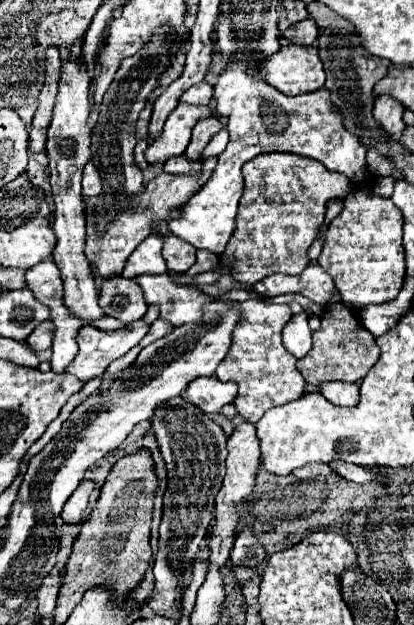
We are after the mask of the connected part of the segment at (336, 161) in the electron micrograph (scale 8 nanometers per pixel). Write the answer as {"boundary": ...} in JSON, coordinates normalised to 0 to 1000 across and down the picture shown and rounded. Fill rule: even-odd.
{"boundary":[[[604,37],[604,56],[594,69],[536,69],[536,91],[570,94],[565,107],[531,117],[517,136],[522,174],[551,190],[556,229],[527,251],[527,264],[493,299],[449,325],[435,350],[411,354],[411,370],[435,382],[464,389],[473,398],[498,398],[517,408],[536,408],[570,366],[570,338],[585,312],[585,264],[628,245],[681,242],[754,251],[773,258],[792,274],[841,280],[855,301],[891,301],[903,283],[884,267],[884,235],[831,206],[821,184],[807,181],[797,149],[768,142],[744,152],[696,155],[667,139],[652,139],[638,126],[614,126],[594,117],[594,94],[575,82],[614,82],[614,37]]]}

